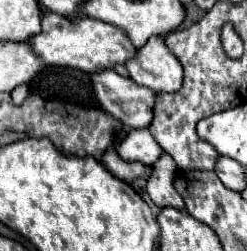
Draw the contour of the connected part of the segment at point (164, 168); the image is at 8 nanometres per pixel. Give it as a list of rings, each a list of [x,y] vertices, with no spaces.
[[[163,153],[161,159],[155,163],[153,177],[147,181],[147,193],[155,205],[185,209],[183,197],[173,187],[175,171],[177,171],[177,165],[173,163],[173,157],[169,153]]]

